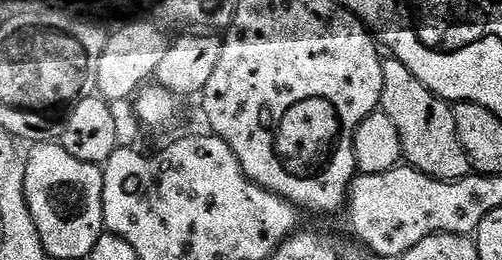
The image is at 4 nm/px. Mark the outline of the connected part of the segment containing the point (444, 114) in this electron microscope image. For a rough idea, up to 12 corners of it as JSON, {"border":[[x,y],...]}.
{"border":[[406,64],[382,68],[380,110],[402,158],[443,182],[473,173],[452,106]]}

